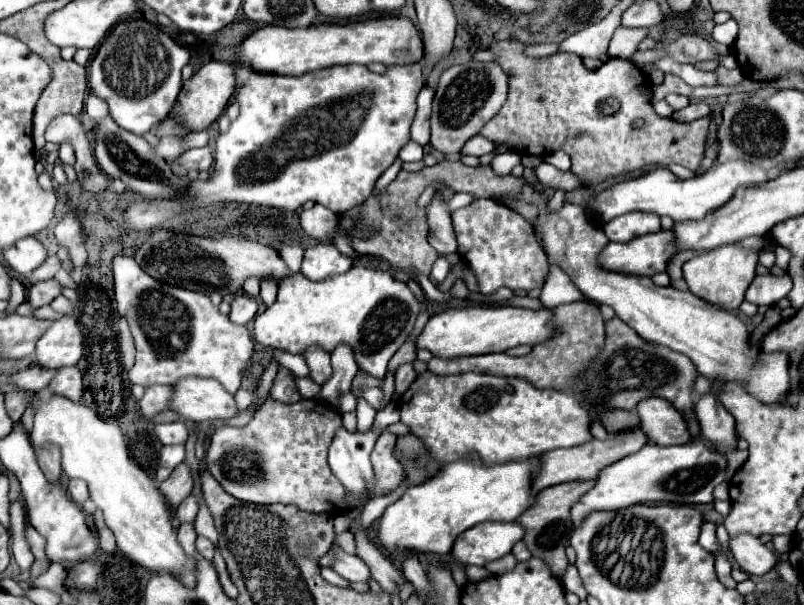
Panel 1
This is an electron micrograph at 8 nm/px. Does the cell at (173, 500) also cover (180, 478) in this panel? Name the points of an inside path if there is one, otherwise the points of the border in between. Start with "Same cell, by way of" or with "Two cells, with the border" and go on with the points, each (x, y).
Same cell, by way of (176, 489)

